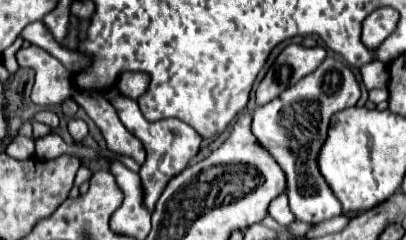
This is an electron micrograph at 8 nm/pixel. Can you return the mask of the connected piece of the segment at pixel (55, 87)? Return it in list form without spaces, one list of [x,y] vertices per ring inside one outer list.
[[[22,47],[16,53],[20,67],[32,67],[38,71],[38,85],[32,89],[32,101],[36,105],[60,105],[74,89],[72,73],[50,53],[40,47]]]

